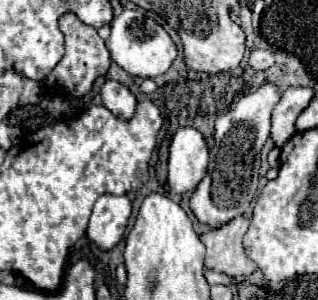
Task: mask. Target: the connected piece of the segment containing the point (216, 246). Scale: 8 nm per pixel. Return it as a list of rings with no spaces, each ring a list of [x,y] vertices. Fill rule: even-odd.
[[[236,217],[224,223],[224,227],[208,229],[200,235],[206,245],[204,267],[224,273],[228,277],[244,277],[256,271],[256,265],[246,257],[242,247],[242,237],[248,231],[248,219]]]

